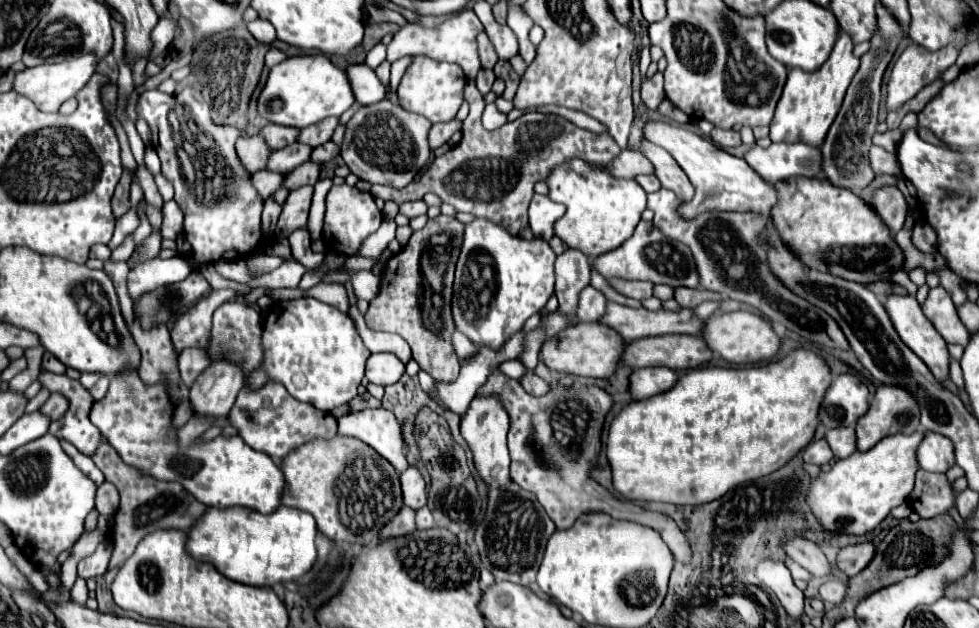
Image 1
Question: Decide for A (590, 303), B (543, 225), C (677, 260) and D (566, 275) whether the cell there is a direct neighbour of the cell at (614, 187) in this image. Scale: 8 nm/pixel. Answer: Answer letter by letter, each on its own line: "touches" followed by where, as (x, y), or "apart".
A: apart
B: touches (559, 216)
C: touches (621, 244)
D: touches (580, 252)

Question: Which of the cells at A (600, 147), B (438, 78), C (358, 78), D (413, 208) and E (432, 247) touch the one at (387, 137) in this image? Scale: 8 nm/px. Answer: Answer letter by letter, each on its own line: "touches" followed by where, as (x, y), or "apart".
A: touches (403, 186)
B: touches (415, 113)
C: touches (375, 102)
D: apart
E: apart

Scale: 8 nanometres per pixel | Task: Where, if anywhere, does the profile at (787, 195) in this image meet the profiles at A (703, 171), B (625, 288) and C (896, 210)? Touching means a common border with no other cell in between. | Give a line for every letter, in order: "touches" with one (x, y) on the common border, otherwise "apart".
A: touches (777, 200)
B: apart
C: touches (885, 223)

